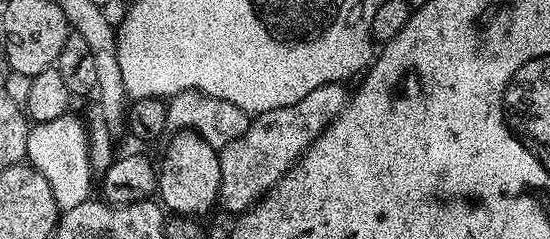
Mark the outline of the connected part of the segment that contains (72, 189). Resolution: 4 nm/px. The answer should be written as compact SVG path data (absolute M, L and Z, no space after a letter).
M72 115L54 118L54 122L32 124L26 142L27 163L37 168L46 182L50 182L50 191L54 193L54 202L61 213L82 206L82 202L90 199L94 192L94 173L88 161L88 130L83 119L80 121Z

